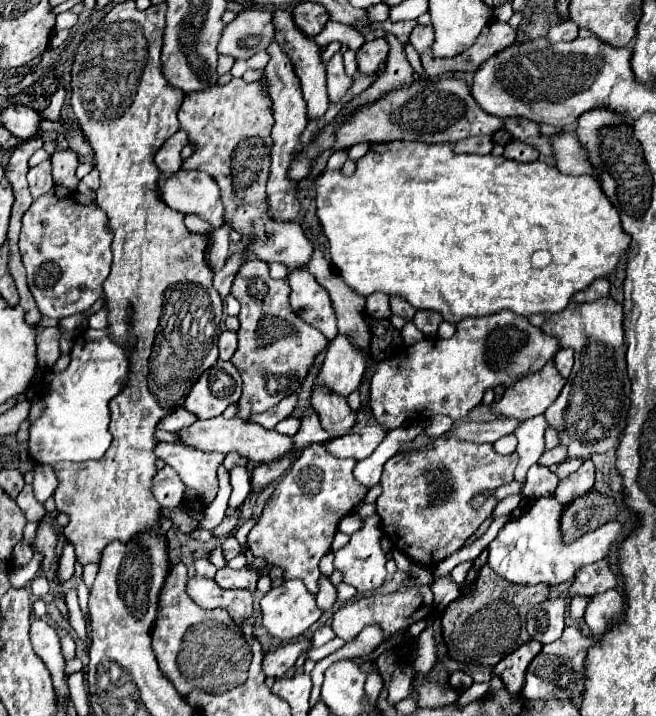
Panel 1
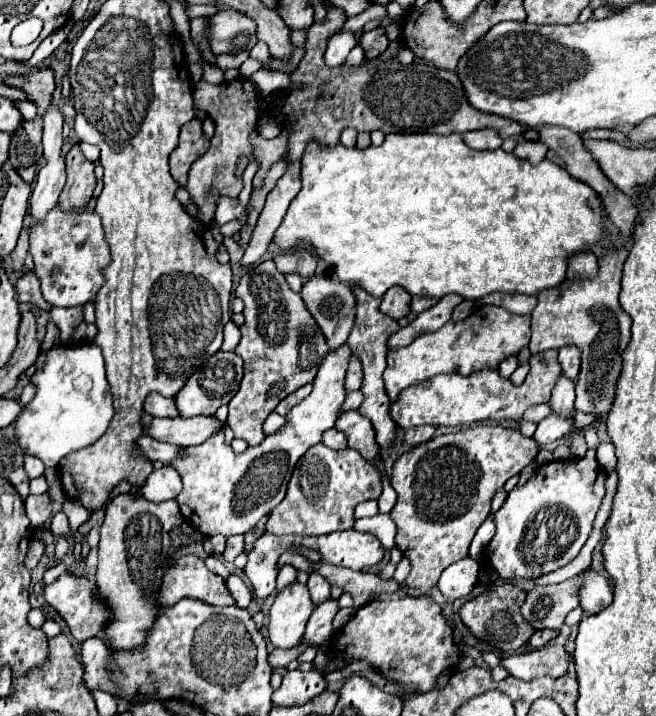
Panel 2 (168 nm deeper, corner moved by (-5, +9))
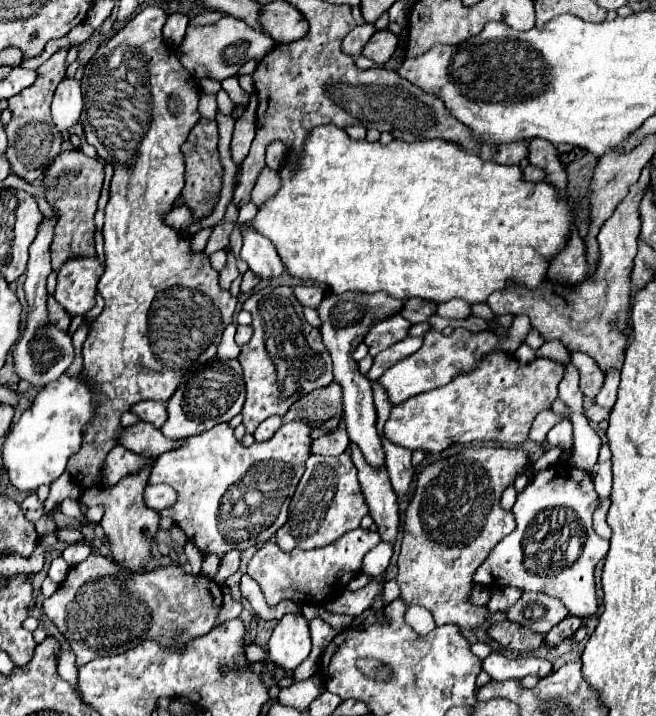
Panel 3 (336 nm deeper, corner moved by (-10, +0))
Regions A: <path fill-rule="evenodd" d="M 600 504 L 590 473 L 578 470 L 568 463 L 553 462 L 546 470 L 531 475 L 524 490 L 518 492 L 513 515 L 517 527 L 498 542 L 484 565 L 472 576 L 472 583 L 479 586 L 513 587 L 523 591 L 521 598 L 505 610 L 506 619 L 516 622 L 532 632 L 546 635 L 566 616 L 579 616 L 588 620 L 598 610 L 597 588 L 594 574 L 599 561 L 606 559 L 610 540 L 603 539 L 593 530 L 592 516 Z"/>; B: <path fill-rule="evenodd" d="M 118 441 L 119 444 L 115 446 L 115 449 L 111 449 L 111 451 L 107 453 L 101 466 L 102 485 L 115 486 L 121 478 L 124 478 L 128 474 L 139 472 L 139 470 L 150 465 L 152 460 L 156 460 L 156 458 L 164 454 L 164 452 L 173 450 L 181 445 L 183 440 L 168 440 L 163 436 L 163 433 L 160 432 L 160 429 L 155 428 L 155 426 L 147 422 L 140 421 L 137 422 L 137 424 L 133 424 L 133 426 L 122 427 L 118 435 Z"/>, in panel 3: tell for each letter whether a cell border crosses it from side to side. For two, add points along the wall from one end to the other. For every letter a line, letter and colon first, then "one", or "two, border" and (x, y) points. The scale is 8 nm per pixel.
A: two, border (523, 592), (536, 590), (555, 597), (568, 614)
B: two, border (118, 444), (135, 453), (153, 459)

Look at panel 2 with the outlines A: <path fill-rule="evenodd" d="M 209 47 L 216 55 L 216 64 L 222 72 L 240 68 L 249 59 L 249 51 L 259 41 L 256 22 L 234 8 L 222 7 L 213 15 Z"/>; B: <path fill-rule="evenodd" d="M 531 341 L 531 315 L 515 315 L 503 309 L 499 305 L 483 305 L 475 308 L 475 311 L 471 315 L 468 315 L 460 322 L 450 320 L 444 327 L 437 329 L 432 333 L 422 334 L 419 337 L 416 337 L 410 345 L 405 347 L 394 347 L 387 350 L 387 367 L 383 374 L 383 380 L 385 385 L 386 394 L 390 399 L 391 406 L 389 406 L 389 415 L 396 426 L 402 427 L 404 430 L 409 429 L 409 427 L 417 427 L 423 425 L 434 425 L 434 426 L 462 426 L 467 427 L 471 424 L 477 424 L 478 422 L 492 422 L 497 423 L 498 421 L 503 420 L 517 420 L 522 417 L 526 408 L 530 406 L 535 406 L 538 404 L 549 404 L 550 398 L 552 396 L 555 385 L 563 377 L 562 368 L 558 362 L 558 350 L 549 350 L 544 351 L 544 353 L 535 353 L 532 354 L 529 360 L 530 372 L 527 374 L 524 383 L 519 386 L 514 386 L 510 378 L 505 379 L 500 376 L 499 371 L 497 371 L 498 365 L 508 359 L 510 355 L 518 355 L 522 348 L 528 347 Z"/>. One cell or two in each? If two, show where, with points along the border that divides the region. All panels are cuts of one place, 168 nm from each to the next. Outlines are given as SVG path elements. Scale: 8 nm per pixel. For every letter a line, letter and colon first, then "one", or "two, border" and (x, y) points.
A: two, border (248, 52), (243, 49), (237, 53), (222, 52), (216, 56)
B: two, border (496, 369), (483, 368), (468, 375), (437, 373), (423, 383), (408, 387), (391, 404)

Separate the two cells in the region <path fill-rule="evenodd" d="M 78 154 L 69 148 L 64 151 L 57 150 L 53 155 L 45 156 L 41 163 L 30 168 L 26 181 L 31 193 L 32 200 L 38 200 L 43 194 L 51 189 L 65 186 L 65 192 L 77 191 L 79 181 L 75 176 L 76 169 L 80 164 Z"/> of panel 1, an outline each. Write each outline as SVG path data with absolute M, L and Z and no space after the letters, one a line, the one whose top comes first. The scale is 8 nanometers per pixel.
M69 148L64 151L57 150L52 157L52 175L55 181L56 188L62 189L65 186L65 192L77 191L79 181L75 176L76 169L80 164L77 158L78 154Z
M45 156L41 163L34 168L30 168L26 181L29 182L28 188L33 201L56 188L52 175L52 157Z

